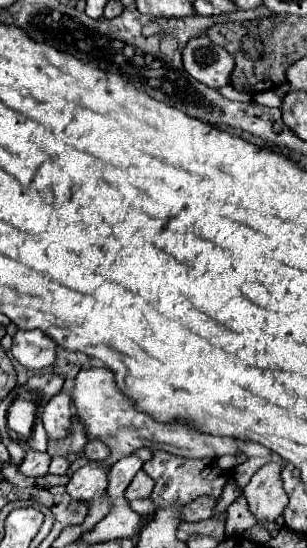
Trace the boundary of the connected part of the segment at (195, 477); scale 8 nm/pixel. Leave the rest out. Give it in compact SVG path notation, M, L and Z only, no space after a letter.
M155 451L153 461L147 461L143 465L143 471L155 481L155 487L149 497L155 505L155 511L167 505L187 505L201 495L219 499L227 483L227 473L223 473L223 469L217 465L215 459L183 459L183 457L173 457L165 451Z

